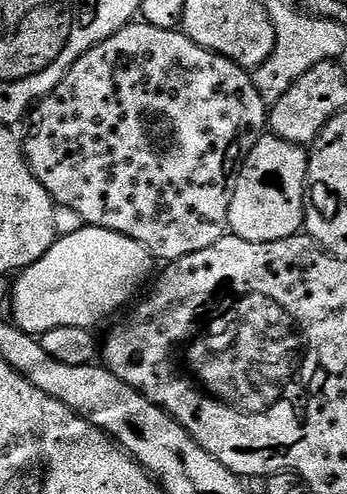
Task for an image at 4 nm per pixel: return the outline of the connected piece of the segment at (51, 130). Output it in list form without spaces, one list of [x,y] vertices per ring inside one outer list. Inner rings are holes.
[[[133,22],[122,30],[115,32],[100,44],[95,44],[58,82],[51,94],[45,96],[31,109],[27,117],[28,133],[23,133],[24,154],[28,157],[28,165],[42,182],[42,186],[52,195],[53,204],[74,210],[85,225],[93,228],[105,228],[123,236],[134,238],[142,246],[146,246],[157,261],[171,262],[186,254],[194,254],[198,250],[206,250],[206,246],[214,246],[229,231],[230,198],[234,198],[236,179],[240,177],[240,166],[244,163],[250,150],[266,132],[266,105],[258,94],[251,75],[239,68],[230,58],[217,56],[215,52],[198,46],[183,30],[162,30],[158,26],[150,26],[143,22]]]

